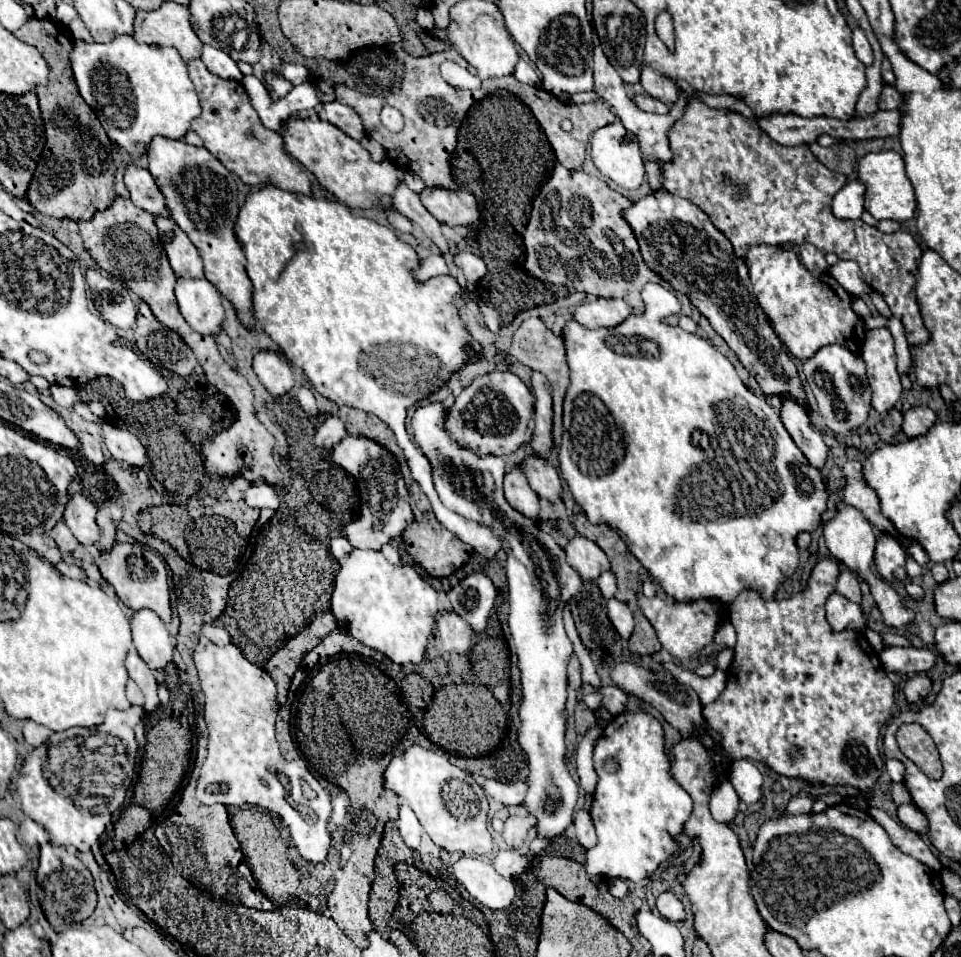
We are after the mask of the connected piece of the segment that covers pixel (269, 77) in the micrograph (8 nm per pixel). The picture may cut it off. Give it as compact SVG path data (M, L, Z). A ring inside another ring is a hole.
M267 71L263 83L265 83L265 87L267 87L267 91L273 99L281 99L293 89L293 83L287 81L281 73L275 73L275 71Z

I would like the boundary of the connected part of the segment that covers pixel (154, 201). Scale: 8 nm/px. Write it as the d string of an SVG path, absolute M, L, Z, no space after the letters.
M129 161L125 165L123 183L125 183L127 191L131 193L131 201L137 207L141 207L153 215L169 215L169 211L165 207L165 199L147 169L139 167L135 161Z

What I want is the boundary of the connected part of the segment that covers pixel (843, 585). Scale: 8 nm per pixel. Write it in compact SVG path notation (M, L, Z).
M843 569L839 573L839 579L837 579L837 593L841 593L843 597L847 597L849 601L855 601L855 603L861 603L861 589L859 589L859 581L857 581L857 575L849 569Z

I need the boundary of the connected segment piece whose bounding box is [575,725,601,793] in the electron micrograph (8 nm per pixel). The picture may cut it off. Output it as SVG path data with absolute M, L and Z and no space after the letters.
M591 727L587 731L587 735L583 737L583 741L579 743L579 749L577 749L577 773L579 773L579 779L581 779L581 787L585 793L593 793L595 791L595 783L597 783L597 775L593 771L593 761L591 761L591 755L593 755L593 747L597 743L597 739L601 737L601 727Z

